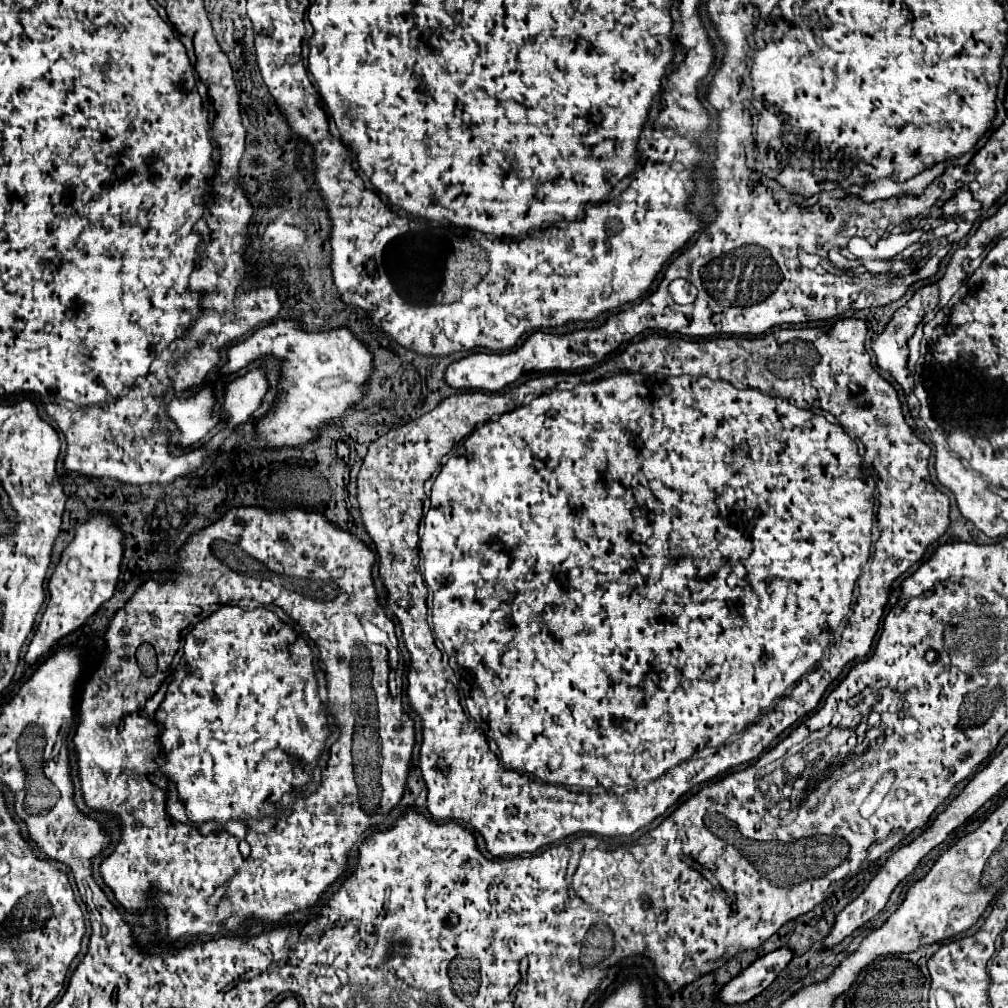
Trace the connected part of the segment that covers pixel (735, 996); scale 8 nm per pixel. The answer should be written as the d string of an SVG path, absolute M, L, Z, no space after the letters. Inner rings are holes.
M780 947L760 959L756 959L748 969L744 969L738 977L734 977L720 993L718 997L722 1003L746 1003L752 997L756 997L760 991L764 991L778 973L792 961L794 951L788 947Z

